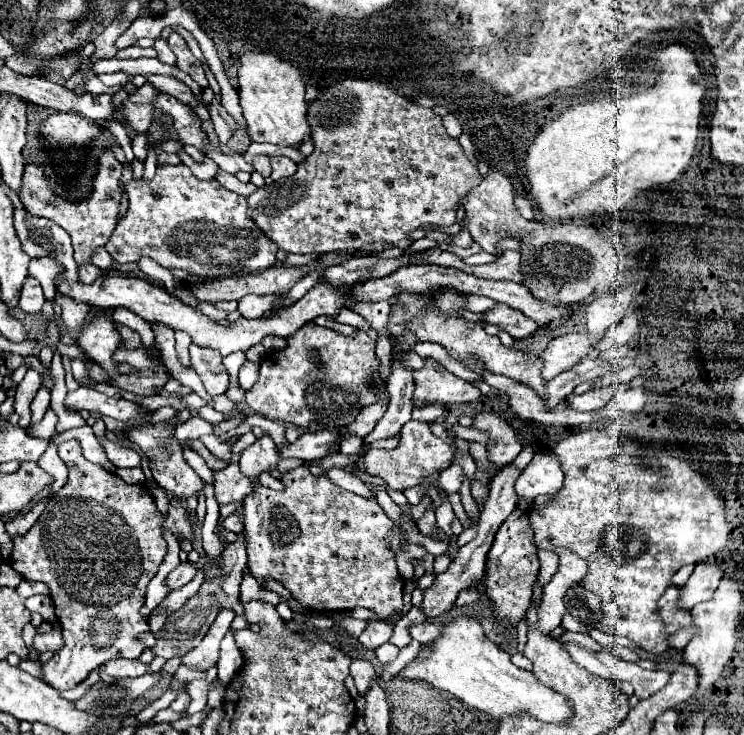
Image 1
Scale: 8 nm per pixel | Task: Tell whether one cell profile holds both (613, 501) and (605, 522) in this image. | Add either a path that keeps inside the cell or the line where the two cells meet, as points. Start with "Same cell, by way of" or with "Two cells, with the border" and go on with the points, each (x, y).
Same cell, by way of (604, 511)

